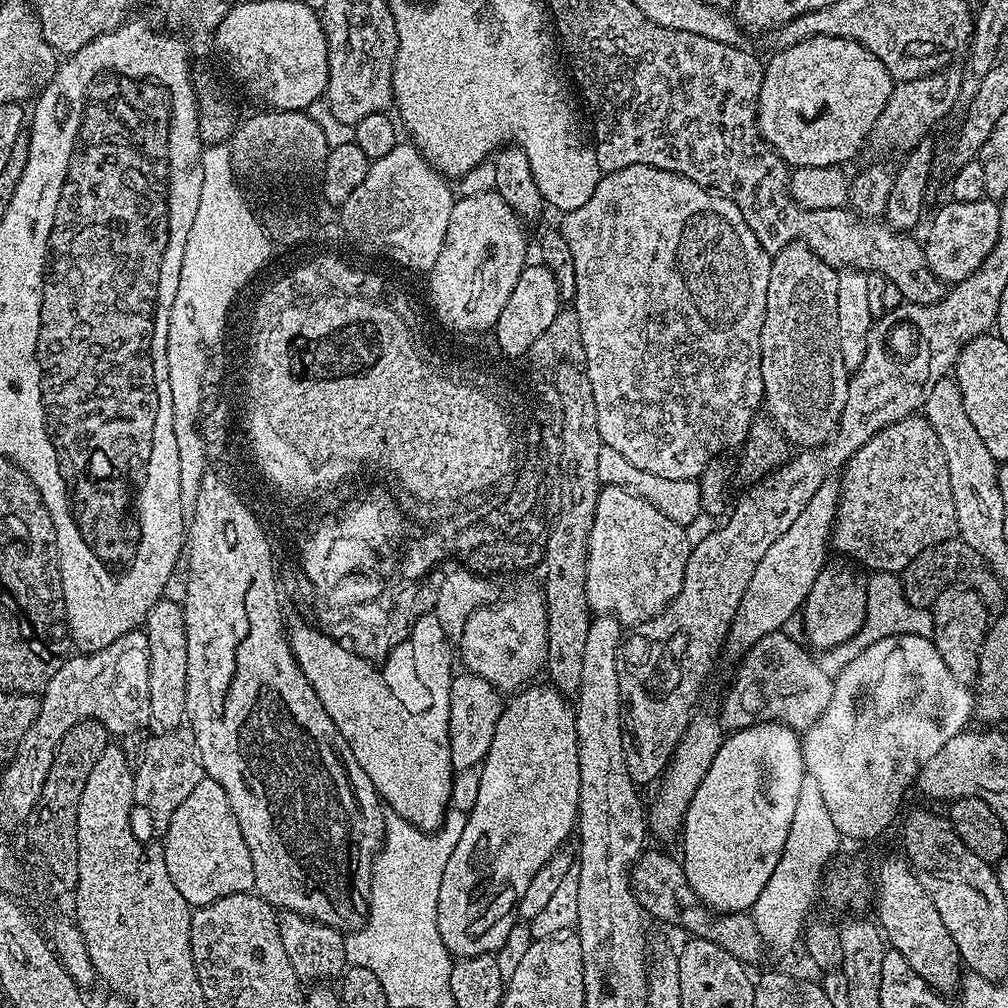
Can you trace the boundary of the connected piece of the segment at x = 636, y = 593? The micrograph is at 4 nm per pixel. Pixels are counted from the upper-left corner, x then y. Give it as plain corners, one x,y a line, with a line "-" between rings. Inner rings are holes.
616,484
601,487
594,526
588,539
586,562
586,598
593,613
613,616
624,626
644,624
657,616
682,590
688,565
690,539
685,525
676,524
643,496

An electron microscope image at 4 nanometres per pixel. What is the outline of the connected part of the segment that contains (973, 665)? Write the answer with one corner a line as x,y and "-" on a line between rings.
953,586
942,590
930,604
932,613
931,640
936,643
938,654
942,654
942,662
946,662
946,670
958,678
958,682
971,685
978,675
978,662
984,636
988,632
990,617
988,608
973,588

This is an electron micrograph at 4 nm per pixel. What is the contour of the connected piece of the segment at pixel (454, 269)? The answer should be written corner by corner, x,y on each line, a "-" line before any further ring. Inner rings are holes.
495,190
470,197
460,196
453,203
442,254
438,254
438,262
434,262
428,281
426,300
428,304
432,303
431,315
445,315
451,321
482,323
487,326
496,321
502,306
506,306
506,298
510,298
514,286
518,283
518,274
522,274
529,259
528,240
524,237
523,227
525,228
525,225
520,217
514,214
511,206

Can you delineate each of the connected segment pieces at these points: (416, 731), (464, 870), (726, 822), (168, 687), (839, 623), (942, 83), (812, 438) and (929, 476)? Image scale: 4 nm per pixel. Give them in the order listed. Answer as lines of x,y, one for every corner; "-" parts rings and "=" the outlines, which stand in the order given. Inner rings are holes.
429,614
425,616
415,617
418,622
418,627
416,627
416,672
418,678
420,679
420,691
426,697
428,695
428,705
425,706
424,712
404,712
403,703
398,702
398,697
394,694
389,694
387,690
384,689
384,685
375,681
375,675
367,668
364,664
360,664
360,660
352,659
351,656
346,655
344,651
340,648
336,648
330,639
326,638
324,634
319,632
311,623
305,622
303,619
296,618
292,624
287,625
286,631
288,634
288,645
290,650
294,654
294,658
298,662
298,666
302,670
302,674
306,674
306,678
310,682
310,686
314,686
314,690
318,694
318,698
322,702
322,706
328,709
330,718
334,718
334,726
338,726
338,730
342,734
342,738
346,738
346,742
350,746
350,750
354,754
354,758
358,758
358,766
362,766
362,770
366,770
366,778
370,778
370,782
376,788
376,793
380,795
381,801
385,805
388,804
392,807
391,811
397,816
406,818
414,826
421,828
423,832
429,834
435,833
436,829
440,827
444,822
444,814
448,811
450,807
450,801
452,799
452,781
454,779
454,769
452,766
452,755
450,754
450,742
448,741
448,723
450,722
450,686
452,685
452,677
454,675
454,669
452,669
452,656
454,660
454,652
448,649
448,644
450,637
444,633
442,626
438,622
438,618
434,614
-
364,687
368,687
368,701
363,704
364,696
360,691
-
332,692
344,692
345,704
341,706
338,701
332,700
=
533,683
515,693
505,703
504,713
498,718
498,726
494,730
494,742
490,742
490,750
484,763
479,765
480,781
478,782
478,799
468,813
466,830
462,830
462,838
458,838
458,846
454,846
454,854
450,854
450,862
446,862
446,870
442,870
442,887
438,890
438,934
442,934
442,942
453,957
477,956
478,954
496,954
508,940
512,927
518,924
518,905
522,894
526,894
526,886
546,866
546,862
557,850
563,849
568,835
573,835
578,824
580,811
580,763
578,762
578,738
576,737
576,709
569,697
553,688
551,683
=
773,722
741,728
733,731
720,745
714,762
710,762
710,766
704,772
704,777
700,779
700,785
697,786
694,798
684,815
684,827
682,829
682,840
684,836
684,856
682,855
684,873
694,890
694,894
698,894
700,901
711,911
748,912
754,906
754,902
758,902
758,894
762,894
762,886
766,886
770,874
774,874
774,866
778,866
778,858
782,858
782,846
786,846
786,834
790,834
790,822
794,822
794,806
798,806
798,794
802,790
805,775
804,745
801,737
787,724
=
162,598
148,611
142,630
150,642
150,714
160,730
181,727
186,710
186,622
179,603
=
847,559
834,560
825,563
818,578
814,578
814,586
810,586
810,594
804,600
802,609
804,632
809,640
807,643
812,643
816,648
836,648
847,640
848,643
855,641
866,618
868,582
865,573
=
954,70
933,72
918,80
905,80
893,87
886,102
886,110
878,114
878,122
872,127
871,143
876,143
884,152
907,154
916,148
918,142
929,139
932,127
944,120
952,112
952,107
960,104
960,72
=
794,243
786,246
781,252
772,256
770,266
770,286
766,286
766,314
762,322
762,334
760,335
760,365
762,366
762,386
764,387
764,403
767,415
784,432
789,445
800,450
817,448
819,444
825,444
836,432
838,422
842,418
842,406
846,406
846,394
850,369
842,362
842,350
838,346
838,272
831,268
818,254
802,243
=
923,415
907,416
874,434
874,438
863,444
848,461
838,483
840,498
836,502
831,547
869,573
903,573
922,550
957,535
958,518
954,510
954,494
950,490
950,470
946,470
946,454
942,442
938,442
938,434
934,434
934,426
930,426

